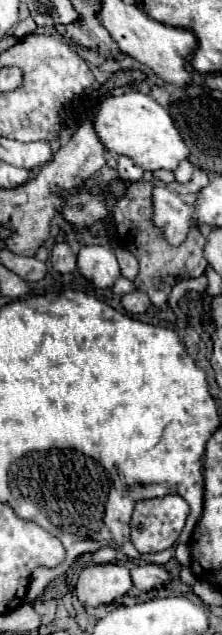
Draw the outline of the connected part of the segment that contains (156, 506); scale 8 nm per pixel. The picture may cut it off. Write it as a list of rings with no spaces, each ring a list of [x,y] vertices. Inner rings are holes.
[[[163,495],[163,497],[139,501],[131,517],[131,543],[141,553],[149,553],[149,551],[157,553],[169,549],[179,539],[187,515],[189,515],[189,505],[181,495]]]

